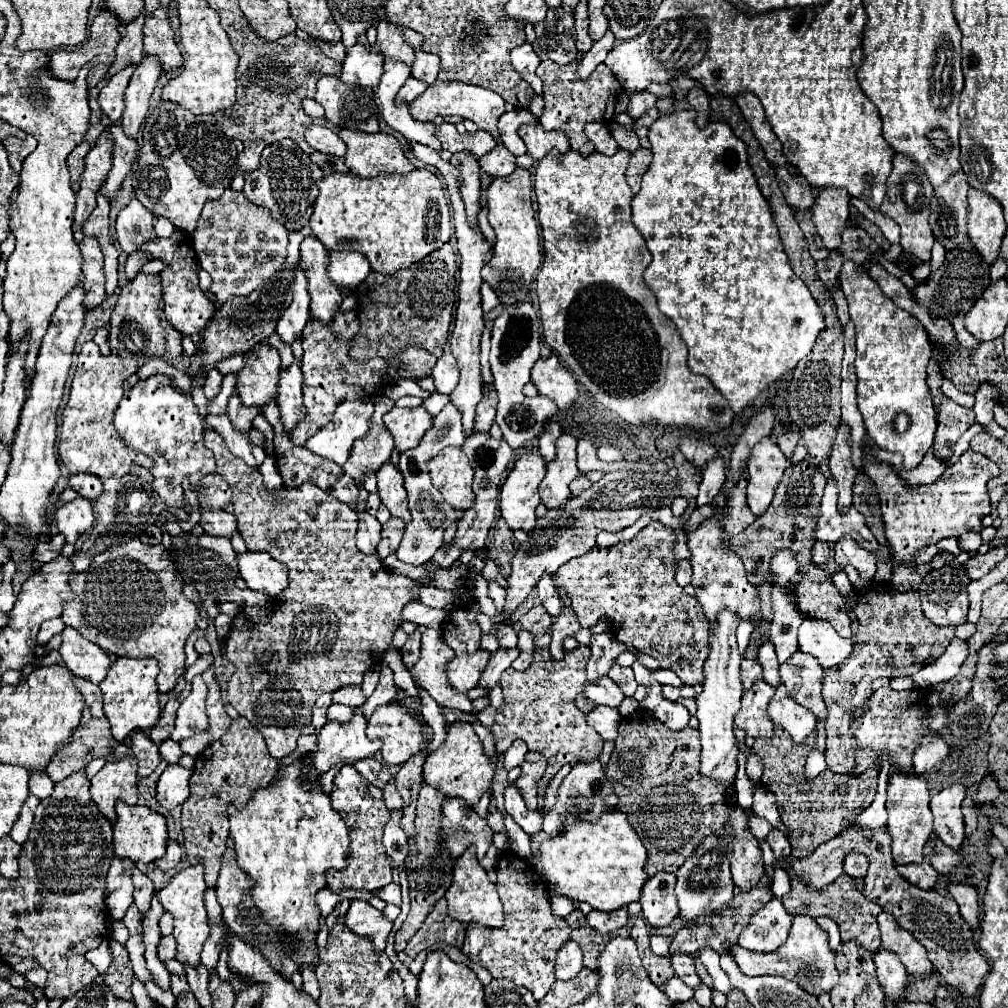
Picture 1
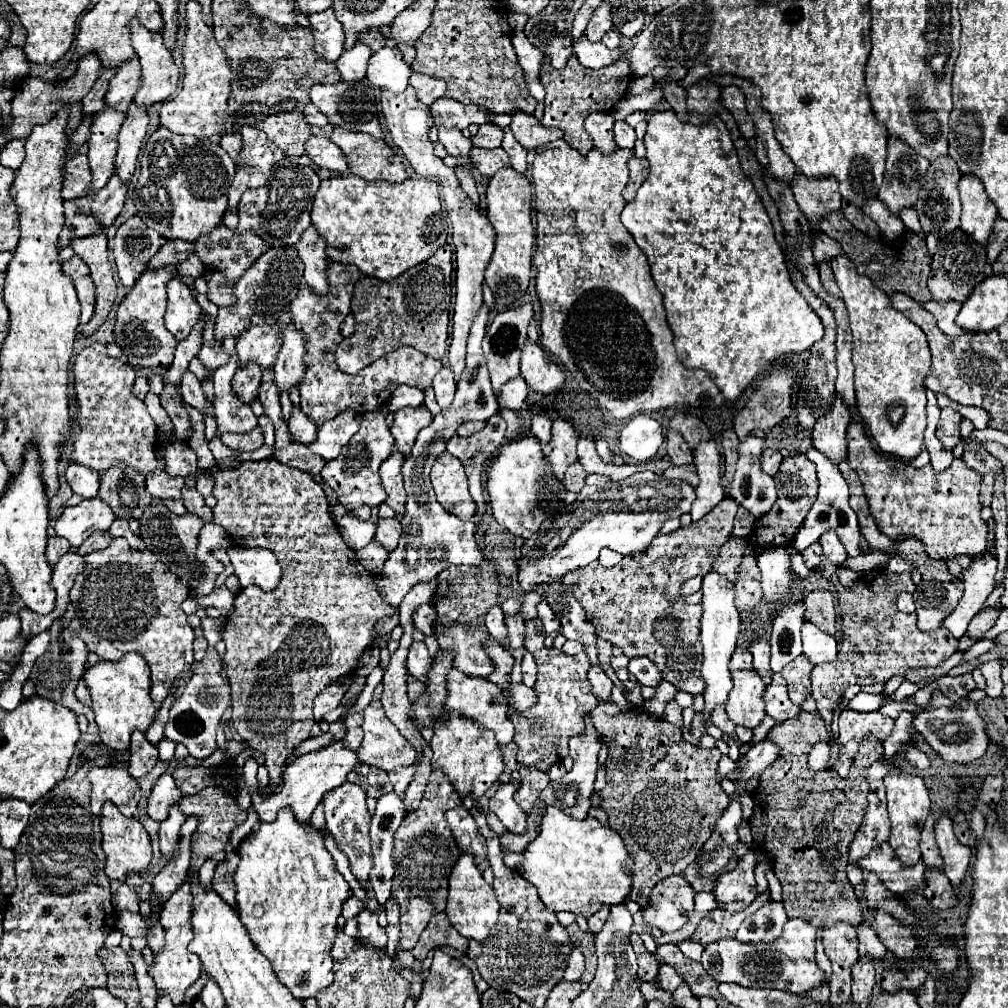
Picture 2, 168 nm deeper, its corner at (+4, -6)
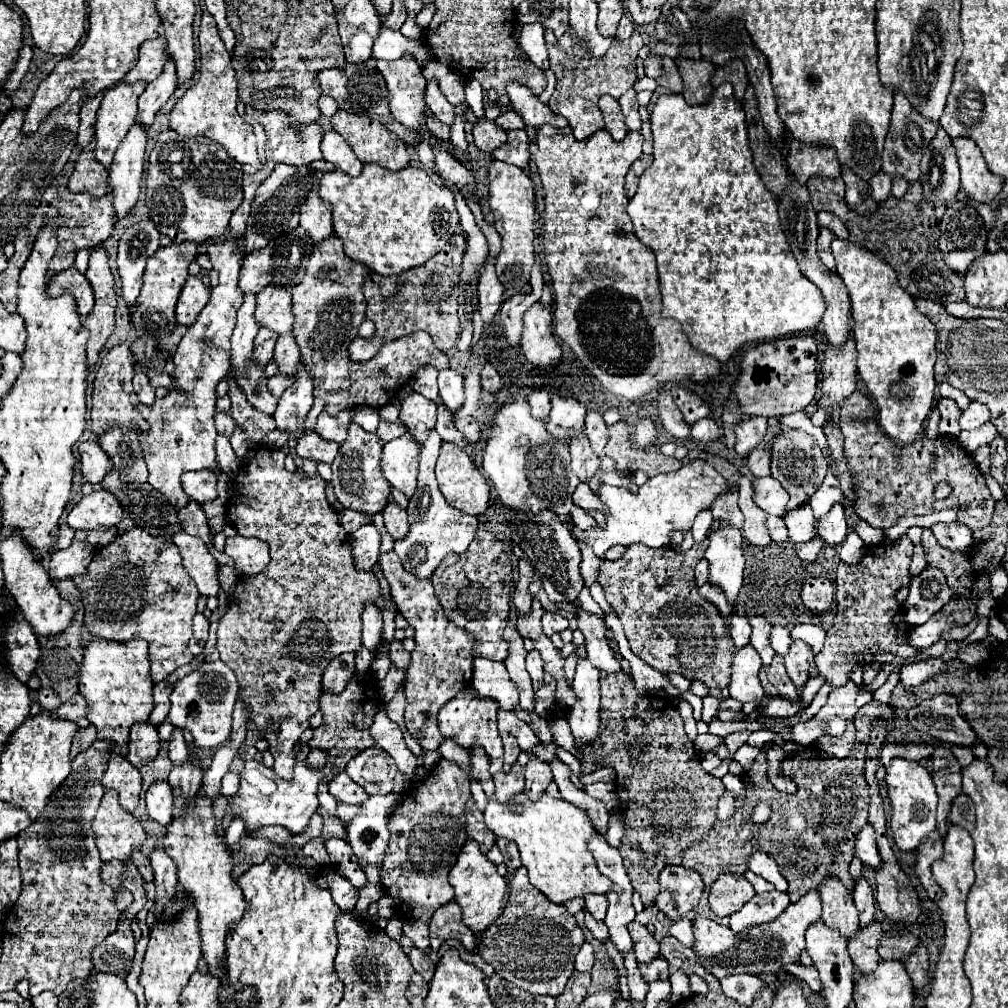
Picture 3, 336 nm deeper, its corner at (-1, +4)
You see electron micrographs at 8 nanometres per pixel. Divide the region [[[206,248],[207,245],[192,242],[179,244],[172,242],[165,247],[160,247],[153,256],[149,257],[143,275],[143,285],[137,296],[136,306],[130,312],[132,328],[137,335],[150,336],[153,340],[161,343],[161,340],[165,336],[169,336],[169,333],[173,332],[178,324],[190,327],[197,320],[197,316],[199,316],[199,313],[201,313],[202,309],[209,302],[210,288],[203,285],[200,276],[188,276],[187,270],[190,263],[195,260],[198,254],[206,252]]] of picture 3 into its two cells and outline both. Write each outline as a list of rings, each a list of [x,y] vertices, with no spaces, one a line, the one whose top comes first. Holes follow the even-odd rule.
[[[192,242],[171,243],[160,247],[149,257],[143,275],[143,285],[137,296],[136,306],[131,309],[130,321],[137,335],[150,336],[161,343],[165,336],[178,325],[175,317],[176,303],[188,277],[190,263],[198,254],[206,252],[207,245]]]
[[[188,276],[180,291],[175,308],[177,324],[190,327],[210,299],[210,288],[203,285],[200,276]]]

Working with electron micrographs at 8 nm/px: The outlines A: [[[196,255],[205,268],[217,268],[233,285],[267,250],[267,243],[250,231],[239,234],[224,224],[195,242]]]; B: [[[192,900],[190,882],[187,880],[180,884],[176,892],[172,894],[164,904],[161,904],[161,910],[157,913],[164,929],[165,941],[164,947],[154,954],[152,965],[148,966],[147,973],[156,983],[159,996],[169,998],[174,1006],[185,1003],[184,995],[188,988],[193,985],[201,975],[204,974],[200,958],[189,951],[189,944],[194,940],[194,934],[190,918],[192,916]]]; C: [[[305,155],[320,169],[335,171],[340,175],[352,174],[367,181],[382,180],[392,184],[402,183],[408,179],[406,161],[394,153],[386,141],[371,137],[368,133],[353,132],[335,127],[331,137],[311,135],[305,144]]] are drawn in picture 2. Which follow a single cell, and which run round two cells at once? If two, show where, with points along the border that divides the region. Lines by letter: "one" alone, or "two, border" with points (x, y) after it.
A: one
B: one
C: two, border (329, 137), (345, 158), (348, 172)

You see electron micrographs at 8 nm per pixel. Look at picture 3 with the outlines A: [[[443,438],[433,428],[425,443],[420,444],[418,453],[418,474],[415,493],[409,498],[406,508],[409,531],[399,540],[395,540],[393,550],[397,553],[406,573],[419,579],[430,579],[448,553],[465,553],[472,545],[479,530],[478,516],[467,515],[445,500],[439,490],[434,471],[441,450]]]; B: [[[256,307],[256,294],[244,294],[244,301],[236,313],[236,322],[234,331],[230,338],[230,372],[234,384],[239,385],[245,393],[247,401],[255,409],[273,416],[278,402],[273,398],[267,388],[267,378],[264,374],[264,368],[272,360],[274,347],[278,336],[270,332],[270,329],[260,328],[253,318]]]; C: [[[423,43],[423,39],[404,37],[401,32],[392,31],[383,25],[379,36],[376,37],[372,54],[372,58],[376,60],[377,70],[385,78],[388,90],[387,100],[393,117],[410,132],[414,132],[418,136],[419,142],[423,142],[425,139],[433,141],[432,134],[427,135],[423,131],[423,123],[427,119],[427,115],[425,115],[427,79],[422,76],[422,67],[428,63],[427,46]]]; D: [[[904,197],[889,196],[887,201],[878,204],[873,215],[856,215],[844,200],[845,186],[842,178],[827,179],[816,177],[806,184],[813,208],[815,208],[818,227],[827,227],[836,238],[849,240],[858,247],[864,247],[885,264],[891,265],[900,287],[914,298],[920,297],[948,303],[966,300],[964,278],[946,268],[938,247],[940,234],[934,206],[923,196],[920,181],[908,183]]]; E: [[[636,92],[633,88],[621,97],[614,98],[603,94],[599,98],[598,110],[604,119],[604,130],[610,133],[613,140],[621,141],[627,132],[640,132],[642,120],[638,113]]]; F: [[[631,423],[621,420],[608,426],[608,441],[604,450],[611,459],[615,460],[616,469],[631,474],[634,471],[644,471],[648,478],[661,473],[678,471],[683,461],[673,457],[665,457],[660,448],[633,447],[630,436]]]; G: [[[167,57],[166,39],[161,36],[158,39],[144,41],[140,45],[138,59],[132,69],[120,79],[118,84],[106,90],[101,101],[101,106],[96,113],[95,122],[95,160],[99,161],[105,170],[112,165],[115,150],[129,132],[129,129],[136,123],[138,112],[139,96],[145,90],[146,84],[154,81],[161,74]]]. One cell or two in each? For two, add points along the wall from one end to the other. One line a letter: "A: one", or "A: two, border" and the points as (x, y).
A: one
B: two, border (259, 327), (253, 339), (251, 357), (255, 363), (263, 368)
C: two, border (376, 60), (397, 60), (402, 56), (409, 55), (421, 67)
D: two, border (816, 213), (821, 210), (832, 212), (847, 230), (848, 239)
E: two, border (618, 98), (617, 104), (628, 131)
F: one
G: two, border (120, 82), (133, 83), (141, 80), (145, 84)

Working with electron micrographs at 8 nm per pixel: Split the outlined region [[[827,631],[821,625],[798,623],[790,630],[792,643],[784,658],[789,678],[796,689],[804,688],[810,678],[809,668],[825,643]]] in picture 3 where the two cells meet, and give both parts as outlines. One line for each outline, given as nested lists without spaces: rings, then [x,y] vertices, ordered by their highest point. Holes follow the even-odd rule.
[[[798,623],[790,630],[792,640],[805,641],[813,652],[819,654],[825,643],[827,631],[821,625],[813,623]]]
[[[792,640],[789,652],[784,658],[784,665],[796,689],[804,688],[809,680],[809,668],[815,657],[816,653],[808,644],[805,644],[805,641]]]

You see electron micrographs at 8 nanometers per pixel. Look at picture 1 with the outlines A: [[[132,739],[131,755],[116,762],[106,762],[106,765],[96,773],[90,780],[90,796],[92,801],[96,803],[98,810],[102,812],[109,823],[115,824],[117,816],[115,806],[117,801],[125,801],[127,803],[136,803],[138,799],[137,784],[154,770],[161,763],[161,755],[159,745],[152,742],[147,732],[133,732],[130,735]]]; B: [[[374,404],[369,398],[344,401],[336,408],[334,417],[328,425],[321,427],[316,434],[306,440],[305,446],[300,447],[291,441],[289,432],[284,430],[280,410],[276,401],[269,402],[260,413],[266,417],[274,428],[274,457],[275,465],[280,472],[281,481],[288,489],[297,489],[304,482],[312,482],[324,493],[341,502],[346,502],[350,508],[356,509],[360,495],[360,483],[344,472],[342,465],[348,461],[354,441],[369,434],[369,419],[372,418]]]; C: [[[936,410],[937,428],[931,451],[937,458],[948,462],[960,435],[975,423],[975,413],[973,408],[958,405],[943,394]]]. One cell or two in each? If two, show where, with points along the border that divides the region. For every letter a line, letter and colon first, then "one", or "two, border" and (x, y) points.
A: two, border (131, 753), (136, 760), (136, 775), (139, 779)
B: two, border (305, 445), (314, 453), (341, 465)
C: one

